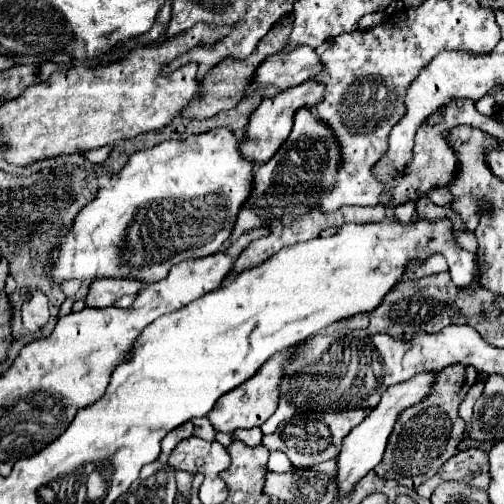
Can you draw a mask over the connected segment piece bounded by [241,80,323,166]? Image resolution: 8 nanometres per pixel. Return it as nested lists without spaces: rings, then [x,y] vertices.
[[[307,80],[305,84],[295,86],[293,90],[285,90],[271,98],[265,98],[249,118],[249,130],[247,130],[249,140],[241,144],[241,152],[245,154],[245,158],[249,158],[255,166],[265,164],[279,150],[279,146],[287,140],[291,126],[293,126],[295,112],[299,108],[315,108],[321,100],[323,100],[323,84],[315,80]]]

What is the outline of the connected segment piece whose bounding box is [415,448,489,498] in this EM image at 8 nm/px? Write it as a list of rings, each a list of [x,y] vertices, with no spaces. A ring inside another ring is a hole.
[[[469,448],[465,452],[457,452],[453,458],[449,458],[447,464],[443,464],[439,474],[435,474],[427,482],[423,482],[423,486],[417,486],[415,492],[421,498],[429,498],[433,494],[433,490],[441,482],[447,482],[447,480],[465,482],[469,486],[487,490],[487,486],[489,486],[487,452],[481,450],[481,448]]]

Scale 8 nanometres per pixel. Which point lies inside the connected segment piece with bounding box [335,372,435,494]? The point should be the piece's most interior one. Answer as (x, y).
(363, 448)

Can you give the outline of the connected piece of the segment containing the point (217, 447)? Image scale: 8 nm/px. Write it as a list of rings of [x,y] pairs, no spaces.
[[[191,436],[187,440],[181,440],[175,450],[169,456],[169,466],[175,470],[185,470],[191,474],[205,474],[217,476],[229,466],[231,458],[227,454],[227,448],[221,446],[217,440],[205,442],[197,436]]]

